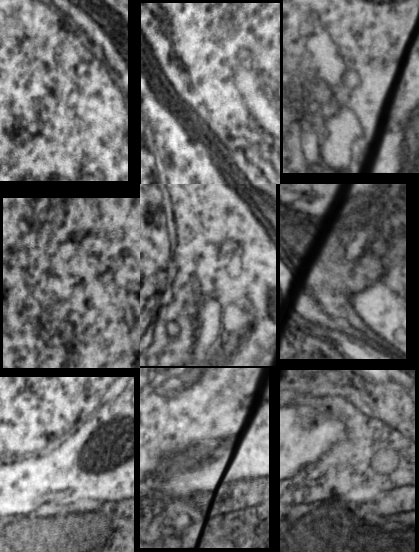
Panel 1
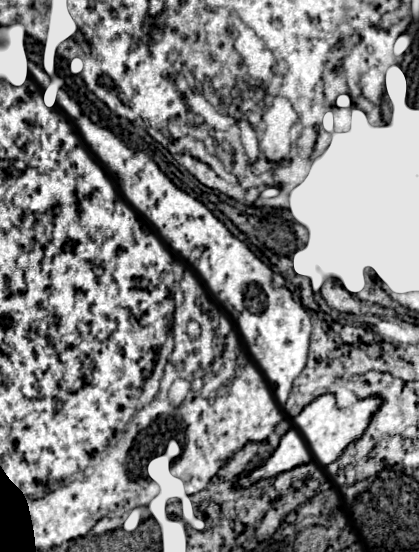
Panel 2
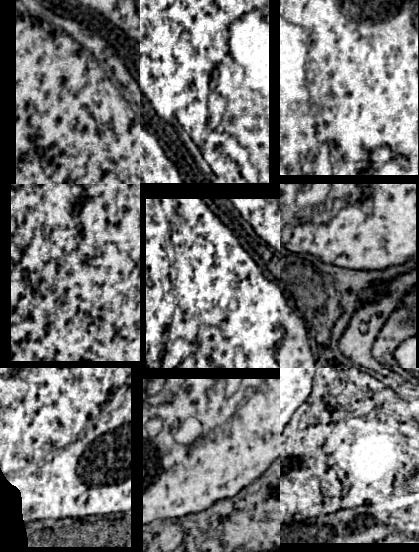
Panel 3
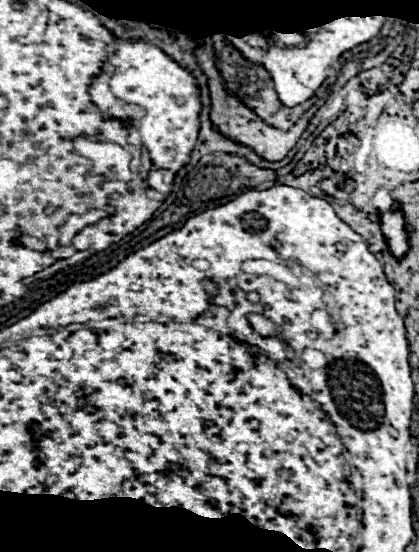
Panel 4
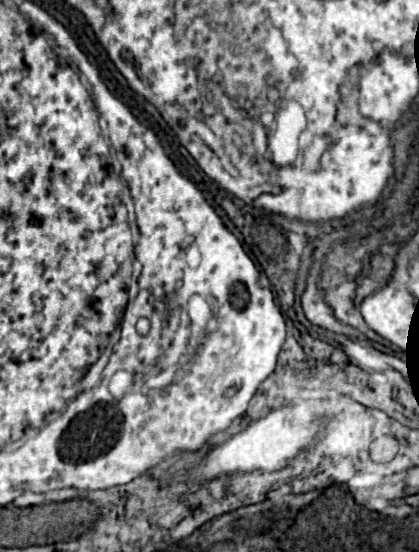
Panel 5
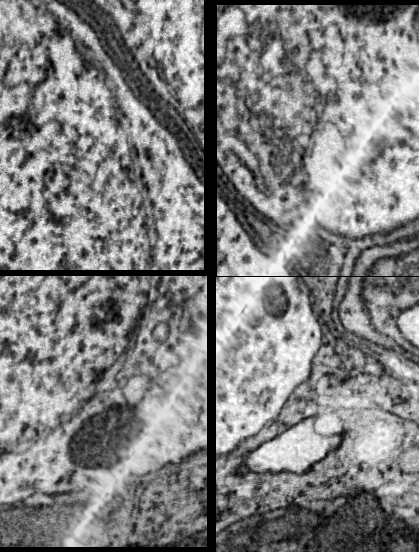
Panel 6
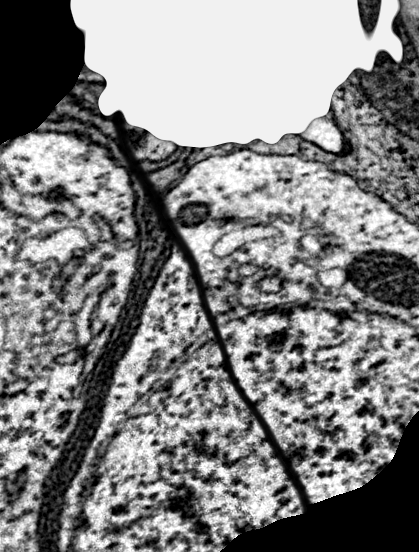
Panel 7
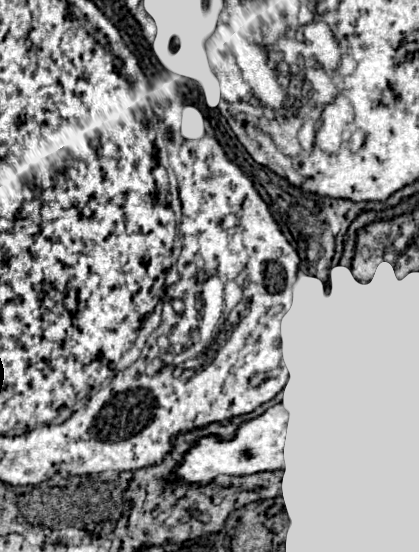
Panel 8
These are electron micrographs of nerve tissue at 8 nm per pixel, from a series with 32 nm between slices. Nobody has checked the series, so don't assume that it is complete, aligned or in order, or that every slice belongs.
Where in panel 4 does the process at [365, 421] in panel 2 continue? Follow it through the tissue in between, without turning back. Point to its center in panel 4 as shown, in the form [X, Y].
[392, 223]

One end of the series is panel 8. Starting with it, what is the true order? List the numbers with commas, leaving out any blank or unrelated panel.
8, 1, 2, 5, 6, 7, 4, 3

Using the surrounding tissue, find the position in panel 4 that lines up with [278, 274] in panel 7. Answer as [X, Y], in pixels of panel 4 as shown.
[272, 320]

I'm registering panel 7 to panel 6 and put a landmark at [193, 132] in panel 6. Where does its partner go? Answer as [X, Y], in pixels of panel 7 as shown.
[98, 352]

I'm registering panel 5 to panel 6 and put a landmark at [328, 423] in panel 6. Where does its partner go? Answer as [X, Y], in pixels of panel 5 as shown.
[297, 417]

